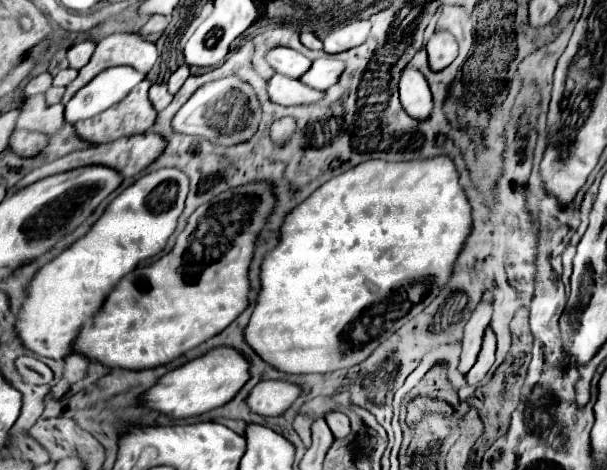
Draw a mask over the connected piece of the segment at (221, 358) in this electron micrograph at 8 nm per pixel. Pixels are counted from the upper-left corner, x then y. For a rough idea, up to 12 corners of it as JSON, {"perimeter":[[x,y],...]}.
{"perimeter":[[233,348],[167,372],[147,410],[197,416],[229,402],[249,364]]}

